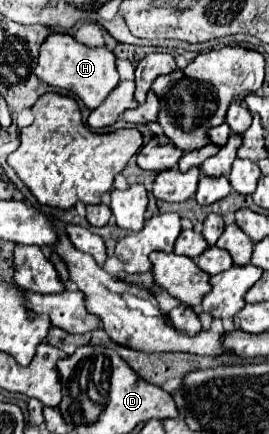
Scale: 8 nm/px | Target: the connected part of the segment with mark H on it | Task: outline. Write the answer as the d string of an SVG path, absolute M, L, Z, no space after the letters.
M50 34L46 38L40 46L40 58L34 74L48 86L72 90L88 110L98 108L120 82L116 72L116 56L108 48L88 48L76 42L70 34Z

